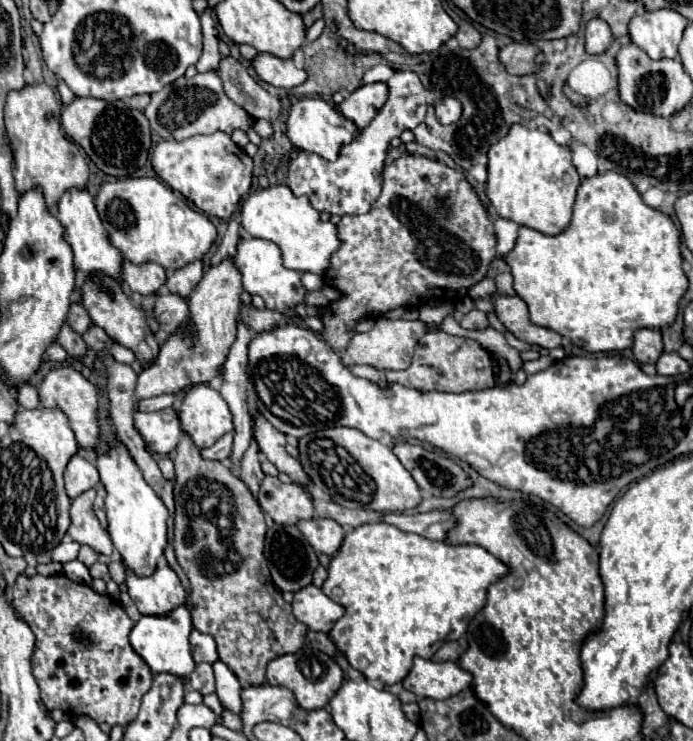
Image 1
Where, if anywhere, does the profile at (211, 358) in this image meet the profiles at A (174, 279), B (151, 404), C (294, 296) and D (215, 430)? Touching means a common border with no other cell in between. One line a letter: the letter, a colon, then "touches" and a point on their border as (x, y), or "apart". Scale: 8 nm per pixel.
A: touches (195, 285)
B: touches (157, 395)
C: touches (239, 273)
D: touches (197, 384)

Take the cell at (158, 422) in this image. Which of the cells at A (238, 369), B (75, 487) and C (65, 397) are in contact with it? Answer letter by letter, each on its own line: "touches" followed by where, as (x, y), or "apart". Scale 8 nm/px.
A: apart
B: apart
C: apart

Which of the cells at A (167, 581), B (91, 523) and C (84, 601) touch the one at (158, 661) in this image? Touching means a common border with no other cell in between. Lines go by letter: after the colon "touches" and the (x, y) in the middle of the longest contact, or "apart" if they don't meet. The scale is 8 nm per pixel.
A: touches (165, 613)
B: apart
C: touches (137, 653)

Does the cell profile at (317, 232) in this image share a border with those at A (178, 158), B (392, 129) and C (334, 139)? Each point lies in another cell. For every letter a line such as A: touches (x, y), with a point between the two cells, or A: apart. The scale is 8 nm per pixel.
A: touches (242, 200)
B: touches (302, 196)
C: apart

